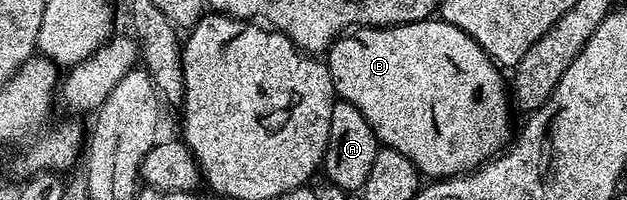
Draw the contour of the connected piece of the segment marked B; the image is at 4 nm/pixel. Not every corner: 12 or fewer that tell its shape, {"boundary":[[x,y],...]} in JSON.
{"boundary":[[440,17],[329,46],[336,98],[430,180],[502,154],[502,68]]}

